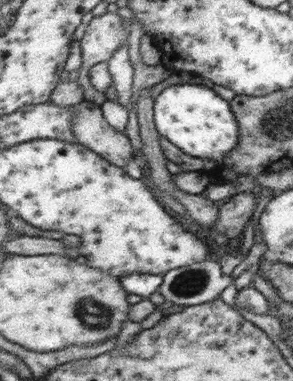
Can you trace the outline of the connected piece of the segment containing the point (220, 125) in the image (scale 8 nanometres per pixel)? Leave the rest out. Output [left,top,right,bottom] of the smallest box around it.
[154,83,238,166]

